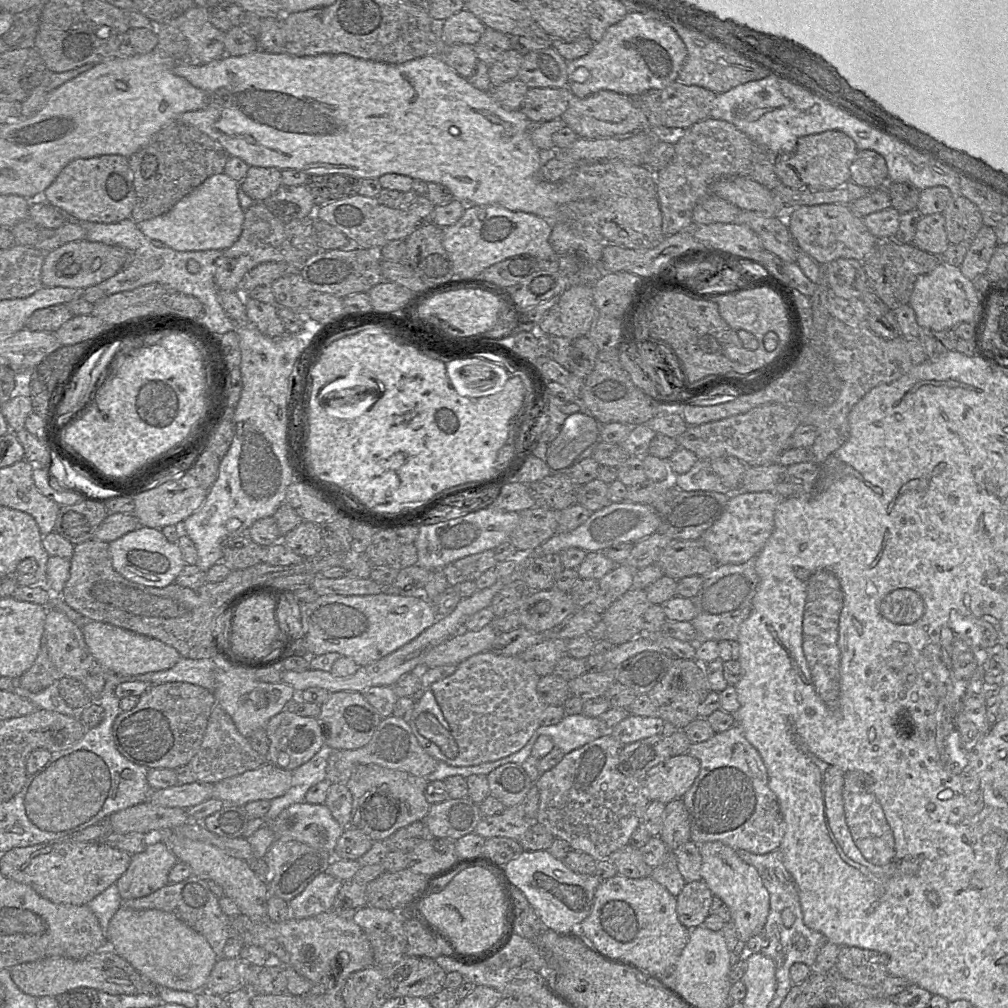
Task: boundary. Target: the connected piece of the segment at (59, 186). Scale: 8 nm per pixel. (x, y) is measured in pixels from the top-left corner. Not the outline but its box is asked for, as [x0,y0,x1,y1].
[41,155,136,224]

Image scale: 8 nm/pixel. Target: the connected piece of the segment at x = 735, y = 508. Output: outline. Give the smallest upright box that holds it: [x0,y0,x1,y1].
[699,492,781,565]

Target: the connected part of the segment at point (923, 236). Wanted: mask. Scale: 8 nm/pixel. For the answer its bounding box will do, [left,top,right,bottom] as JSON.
[911,215,949,257]

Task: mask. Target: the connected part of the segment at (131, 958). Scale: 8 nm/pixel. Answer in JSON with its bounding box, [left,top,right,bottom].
[107,906,217,991]

